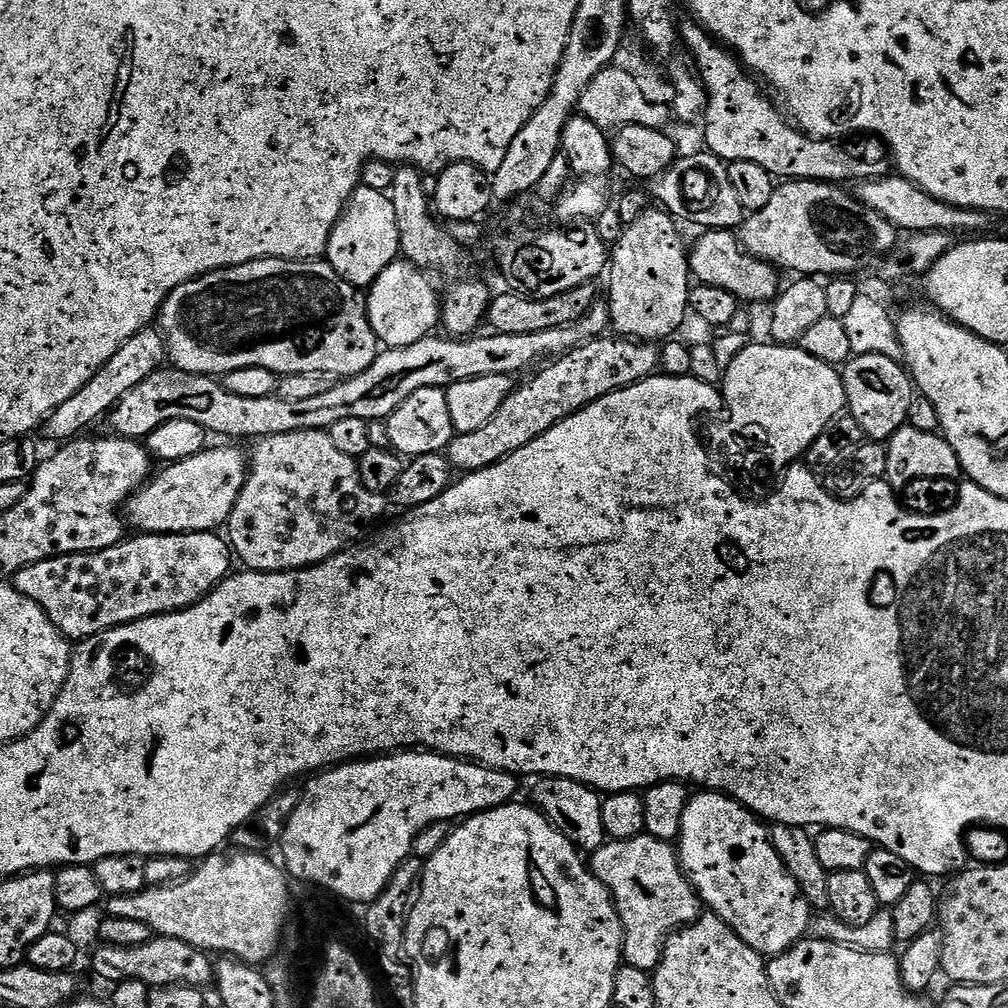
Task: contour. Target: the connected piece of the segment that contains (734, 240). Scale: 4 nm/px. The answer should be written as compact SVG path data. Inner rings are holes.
M708 230L705 231L702 236L704 237L702 237L696 245L691 245L690 255L688 257L690 276L696 284L718 286L718 290L726 290L730 294L734 294L737 300L747 302L749 305L772 302L780 295L782 283L780 284L779 274L781 275L781 273L777 271L773 265L769 264L768 261L759 260L756 256L752 256L748 253L743 244L740 243L735 231Z

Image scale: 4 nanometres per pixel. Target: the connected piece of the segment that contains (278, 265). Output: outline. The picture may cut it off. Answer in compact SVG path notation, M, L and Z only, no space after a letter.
M320 258L314 260L251 260L233 268L207 272L205 276L198 276L195 280L178 286L165 298L164 304L160 308L158 328L164 333L164 339L168 345L168 360L175 367L181 368L183 372L217 378L223 378L228 372L250 366L262 366L262 370L270 370L276 373L277 377L306 374L309 370L322 370L324 373L334 374L338 378L347 378L362 374L362 370L369 368L378 355L378 341L370 326L368 305L361 289L355 288L353 284L342 279L328 263Z

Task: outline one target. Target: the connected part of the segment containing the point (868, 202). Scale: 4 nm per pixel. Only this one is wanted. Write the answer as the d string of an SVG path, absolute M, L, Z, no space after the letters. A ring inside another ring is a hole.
M889 174L879 178L868 178L857 183L854 188L856 199L867 208L882 214L882 218L889 220L901 233L914 232L972 232L968 234L984 234L991 226L993 217L982 210L973 208L959 208L950 206L922 190L914 182L910 182L902 175Z

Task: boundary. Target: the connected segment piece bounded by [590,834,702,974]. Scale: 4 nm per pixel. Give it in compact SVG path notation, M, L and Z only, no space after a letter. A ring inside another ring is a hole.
M645 834L629 840L608 840L591 856L592 873L608 887L624 927L623 963L655 973L669 936L695 924L702 915L702 901L680 866L677 849L667 840Z

